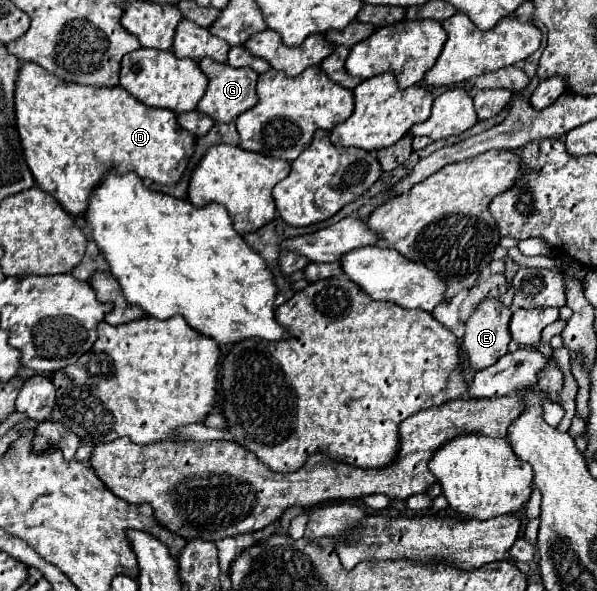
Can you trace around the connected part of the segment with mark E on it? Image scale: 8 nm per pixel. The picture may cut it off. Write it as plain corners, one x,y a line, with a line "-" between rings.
483,300
465,324
463,350
473,370
481,370
507,354
511,310
499,300

